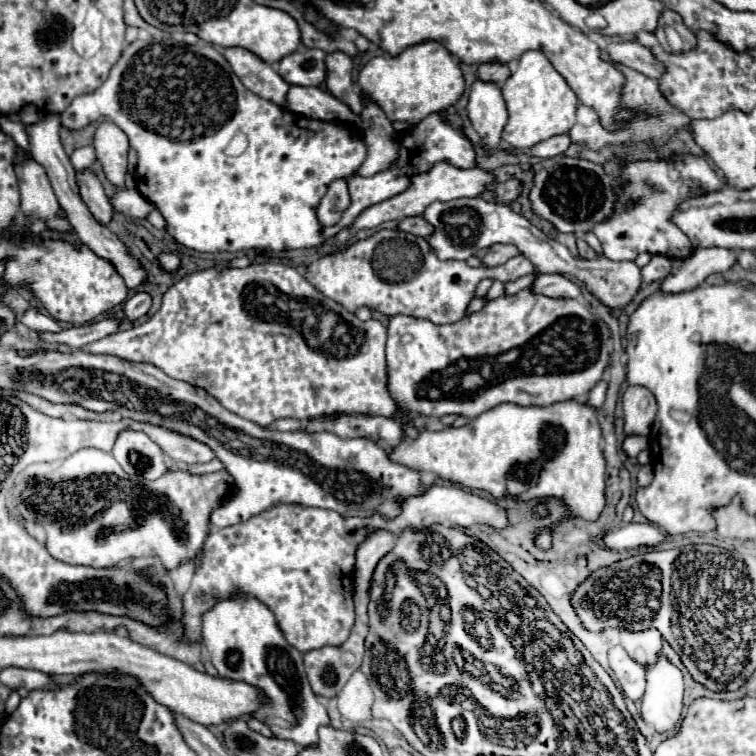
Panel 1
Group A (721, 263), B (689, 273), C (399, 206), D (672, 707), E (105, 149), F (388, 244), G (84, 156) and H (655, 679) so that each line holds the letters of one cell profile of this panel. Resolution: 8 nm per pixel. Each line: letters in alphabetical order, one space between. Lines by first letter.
A B
C
D H
E
F
G

